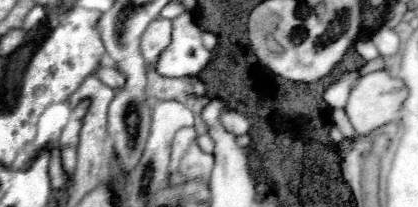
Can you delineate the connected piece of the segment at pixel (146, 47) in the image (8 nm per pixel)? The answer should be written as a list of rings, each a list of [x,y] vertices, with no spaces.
[[[155,19],[145,33],[141,35],[141,55],[147,65],[155,65],[159,55],[169,47],[171,43],[171,21],[167,19]]]

